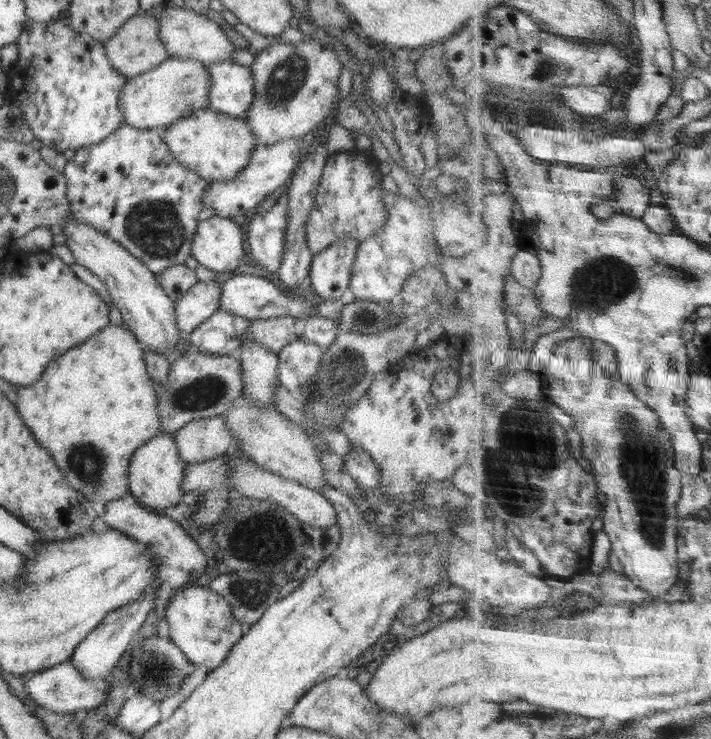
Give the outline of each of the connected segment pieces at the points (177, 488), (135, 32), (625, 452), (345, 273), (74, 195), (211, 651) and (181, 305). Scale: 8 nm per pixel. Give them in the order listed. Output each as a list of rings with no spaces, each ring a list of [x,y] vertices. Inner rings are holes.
[[[160,434],[134,450],[128,467],[129,492],[150,509],[166,511],[183,500],[181,487],[187,462],[178,453],[172,435]]]
[[[139,12],[127,21],[108,39],[102,42],[105,46],[106,56],[112,68],[122,76],[133,77],[151,68],[158,66],[169,58],[168,51],[159,37],[159,24],[157,17]]]
[[[578,337],[575,339],[584,340],[584,342],[565,342],[565,341],[562,341],[561,344],[570,344],[570,348],[568,348],[568,358],[570,358],[570,360],[572,360],[572,364],[574,364],[574,360],[576,360],[576,364],[578,364],[578,366],[580,366],[580,374],[582,374],[582,376],[594,376],[594,378],[586,378],[586,380],[584,380],[584,388],[586,388],[586,394],[584,394],[584,396],[550,396],[549,394],[554,394],[554,392],[549,392],[548,380],[544,379],[544,384],[547,387],[547,393],[548,393],[548,395],[546,396],[546,399],[549,402],[552,402],[552,403],[555,402],[555,404],[557,404],[561,409],[563,409],[568,415],[571,415],[573,417],[573,420],[575,421],[575,427],[573,430],[576,430],[581,435],[582,440],[583,440],[583,455],[582,456],[591,461],[592,472],[595,474],[595,477],[596,477],[596,480],[598,483],[598,488],[602,492],[604,492],[604,494],[607,498],[606,507],[605,507],[605,517],[603,518],[604,530],[607,533],[607,535],[610,537],[610,540],[612,542],[612,550],[614,550],[614,552],[621,558],[621,561],[624,563],[625,567],[624,567],[623,572],[626,573],[638,587],[648,591],[648,593],[650,593],[653,596],[654,600],[662,599],[662,598],[664,598],[664,596],[666,594],[669,594],[670,591],[672,591],[672,588],[676,587],[676,583],[678,583],[679,578],[681,578],[681,568],[679,565],[680,524],[679,524],[678,505],[679,505],[679,502],[681,502],[681,500],[682,500],[682,474],[680,474],[681,470],[677,468],[676,446],[674,446],[674,442],[672,442],[672,433],[665,429],[665,424],[662,422],[660,413],[654,407],[651,407],[646,401],[643,401],[637,395],[637,392],[634,392],[634,389],[632,387],[630,387],[628,384],[622,384],[622,382],[620,382],[620,379],[614,380],[614,378],[610,378],[610,376],[608,376],[608,374],[604,374],[604,372],[602,372],[602,368],[600,368],[600,364],[596,364],[596,362],[594,362],[595,361],[595,352],[594,352],[594,350],[592,350],[592,346],[594,345],[594,342],[595,342],[594,339],[582,338],[582,337]]]
[[[344,237],[313,256],[310,263],[310,286],[322,301],[338,301],[349,288],[351,268],[360,242]]]
[[[121,124],[102,142],[78,149],[66,163],[63,174],[67,178],[66,192],[71,214],[81,223],[91,224],[106,233],[157,275],[171,266],[185,264],[191,255],[192,238],[198,224],[215,216],[213,208],[202,202],[209,181],[182,166],[172,156],[161,131],[156,129]]]
[[[195,584],[178,589],[165,608],[169,638],[196,667],[206,666],[210,671],[218,668],[231,652],[232,646],[242,638],[246,626],[238,622],[228,601],[217,592]]]
[[[216,281],[200,282],[190,287],[178,300],[176,306],[176,324],[184,340],[189,341],[190,334],[204,320],[220,310],[221,285]]]

